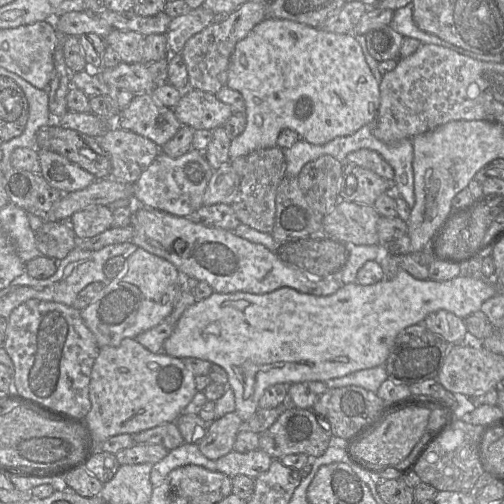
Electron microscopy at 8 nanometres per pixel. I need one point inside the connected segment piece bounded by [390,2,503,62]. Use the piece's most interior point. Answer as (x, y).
(402, 22)

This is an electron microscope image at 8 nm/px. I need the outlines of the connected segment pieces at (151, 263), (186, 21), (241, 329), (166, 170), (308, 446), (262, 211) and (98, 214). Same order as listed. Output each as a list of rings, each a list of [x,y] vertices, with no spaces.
[[[138,248],[127,257],[123,274],[108,281],[97,300],[81,311],[98,346],[118,346],[125,338],[136,338],[164,321],[173,311],[182,291],[183,276],[168,260]]]
[[[204,7],[190,10],[189,13],[172,18],[166,32],[170,54],[182,52],[187,41],[216,21],[215,14]]]
[[[400,267],[392,280],[382,279],[371,285],[357,282],[343,284],[337,292],[328,296],[301,293],[290,287],[265,294],[214,291],[210,297],[196,301],[185,310],[164,342],[164,352],[180,359],[199,358],[221,366],[235,395],[234,412],[246,422],[256,413],[259,401],[269,386],[305,381],[326,382],[384,365],[396,345],[396,337],[404,328],[423,322],[428,314],[438,310],[447,310],[465,319],[480,310],[483,302],[497,292],[496,285],[479,277],[459,275],[447,281],[419,280]]]
[[[192,148],[178,158],[171,158],[160,152],[139,180],[133,184],[134,202],[175,216],[191,217],[204,205],[204,194],[214,171],[205,157],[205,152]]]
[[[289,407],[269,429],[259,434],[259,449],[272,459],[280,460],[290,454],[306,454],[310,458],[318,458],[326,452],[331,437],[332,435],[321,427],[312,409]]]
[[[278,146],[256,150],[245,156],[231,160],[240,177],[237,197],[231,204],[241,223],[264,233],[272,233],[276,217],[276,197],[278,188],[286,176],[287,163],[283,149]]]
[[[95,205],[72,215],[69,224],[77,241],[94,237],[113,227],[113,211],[106,205]]]

